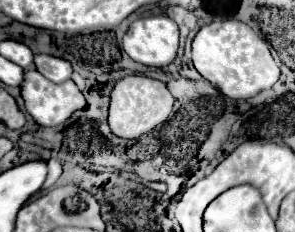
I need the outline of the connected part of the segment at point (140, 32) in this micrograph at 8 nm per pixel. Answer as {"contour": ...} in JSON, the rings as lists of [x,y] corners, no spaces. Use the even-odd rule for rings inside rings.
{"contour":[[[149,16],[135,20],[123,36],[125,52],[145,66],[169,66],[179,48],[179,28],[165,16]]]}

